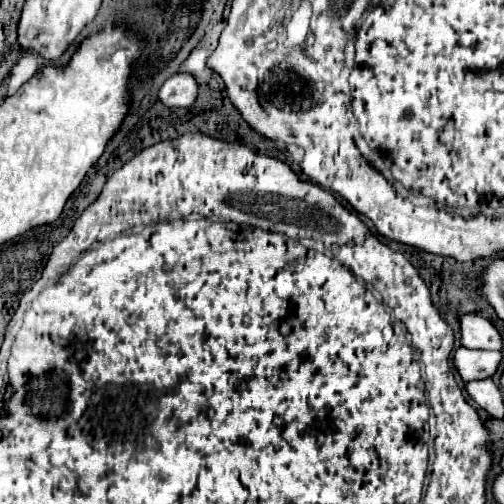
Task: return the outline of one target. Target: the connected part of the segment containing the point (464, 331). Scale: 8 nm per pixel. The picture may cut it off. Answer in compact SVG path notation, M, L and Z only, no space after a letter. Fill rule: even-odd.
M477 314L461 316L461 340L471 350L503 350L503 338L499 330Z

